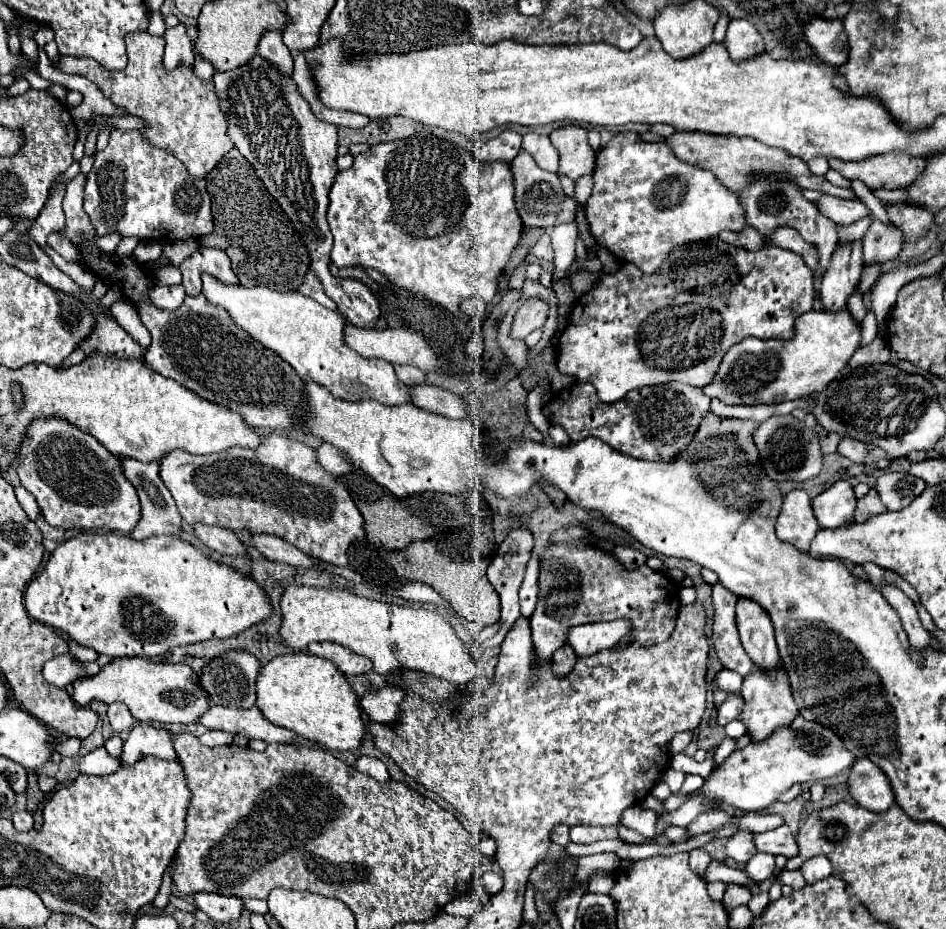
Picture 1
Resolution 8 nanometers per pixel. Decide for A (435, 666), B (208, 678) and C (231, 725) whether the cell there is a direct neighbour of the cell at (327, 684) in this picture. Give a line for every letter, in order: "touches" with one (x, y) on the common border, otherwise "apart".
A: touches (299, 650)
B: touches (255, 686)
C: touches (275, 724)

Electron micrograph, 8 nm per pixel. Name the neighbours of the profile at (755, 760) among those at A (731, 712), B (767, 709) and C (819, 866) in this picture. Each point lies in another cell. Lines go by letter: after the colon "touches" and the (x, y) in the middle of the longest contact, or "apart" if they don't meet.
A: apart
B: touches (776, 731)
C: apart

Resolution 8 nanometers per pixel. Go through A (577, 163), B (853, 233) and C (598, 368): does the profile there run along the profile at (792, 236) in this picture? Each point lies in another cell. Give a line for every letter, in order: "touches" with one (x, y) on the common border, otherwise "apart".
A: apart
B: apart
C: touches (794, 252)

